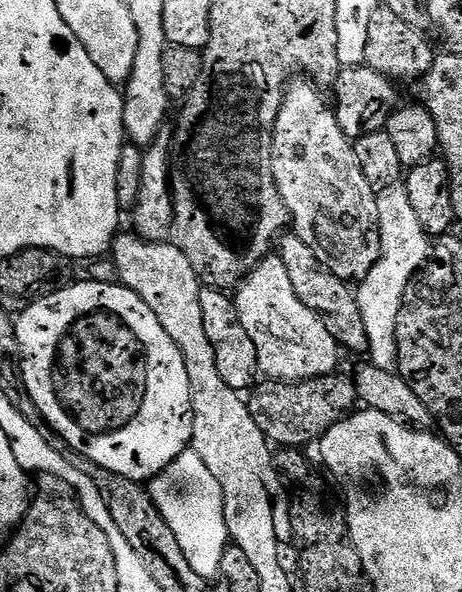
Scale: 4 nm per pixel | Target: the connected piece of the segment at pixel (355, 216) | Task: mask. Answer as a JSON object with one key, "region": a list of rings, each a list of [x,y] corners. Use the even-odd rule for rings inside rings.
{"region":[[[304,77],[297,78],[289,83],[285,90],[284,100],[276,118],[276,130],[272,134],[272,168],[274,169],[276,188],[288,210],[294,234],[302,241],[306,241],[306,245],[310,245],[310,249],[314,249],[314,253],[324,262],[324,266],[327,267],[328,271],[345,281],[353,281],[352,279],[363,281],[370,271],[374,269],[376,262],[380,260],[380,201],[378,192],[376,188],[370,185],[370,181],[366,181],[366,173],[362,173],[362,165],[358,161],[358,153],[353,140],[349,139],[347,133],[338,125],[338,117],[333,104],[329,100],[327,103],[324,100],[323,93],[319,90],[323,91],[315,82],[309,81]]]}

